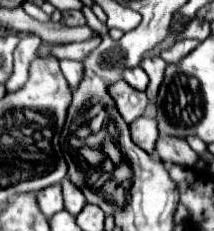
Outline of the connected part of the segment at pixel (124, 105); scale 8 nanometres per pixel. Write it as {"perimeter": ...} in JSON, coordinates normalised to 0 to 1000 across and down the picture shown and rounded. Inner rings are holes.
{"perimeter":[[[589,351],[533,359],[514,377],[514,411],[533,420],[542,463],[551,463],[551,481],[579,506],[589,532],[617,532],[645,506],[664,506],[682,463],[692,463],[692,411],[664,403],[664,394],[617,385]]]}

